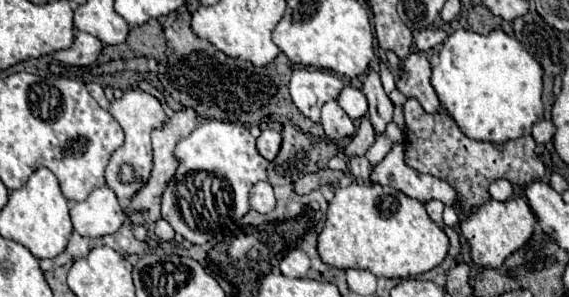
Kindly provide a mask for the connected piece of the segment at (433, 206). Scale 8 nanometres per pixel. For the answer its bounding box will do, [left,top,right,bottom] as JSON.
[425,201,443,225]

